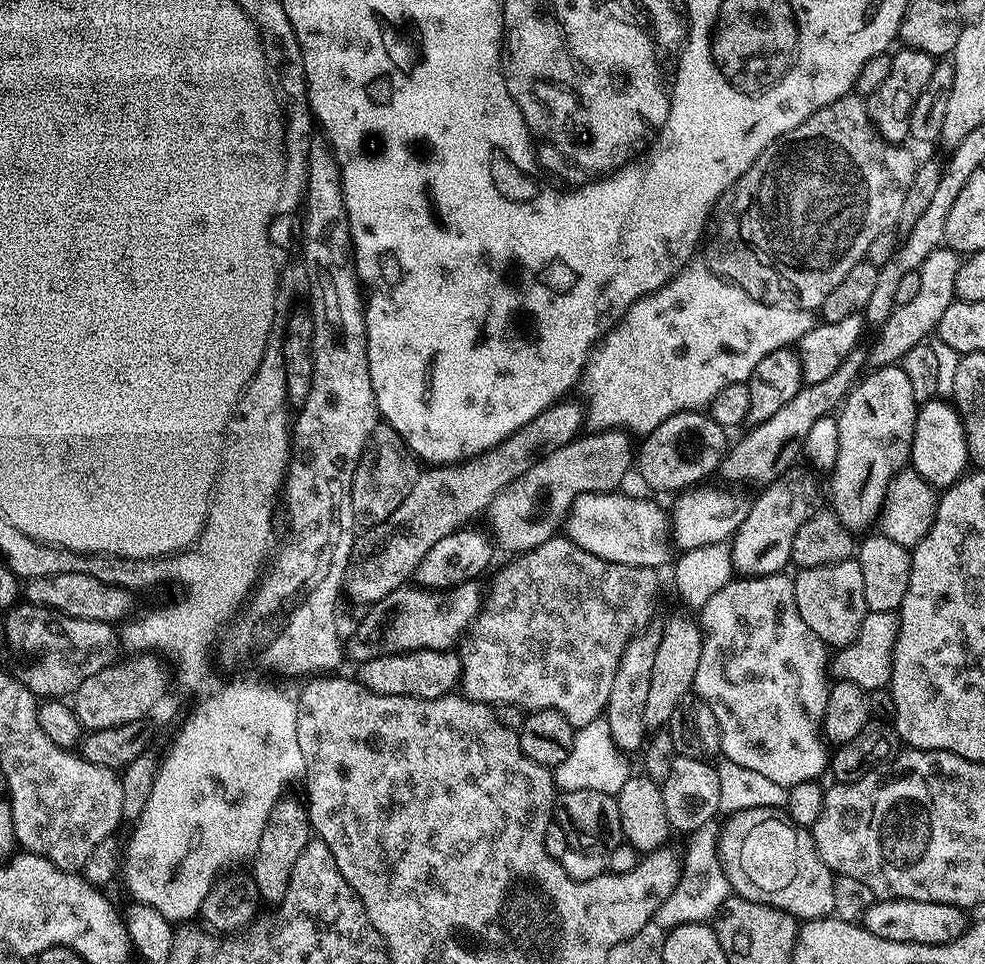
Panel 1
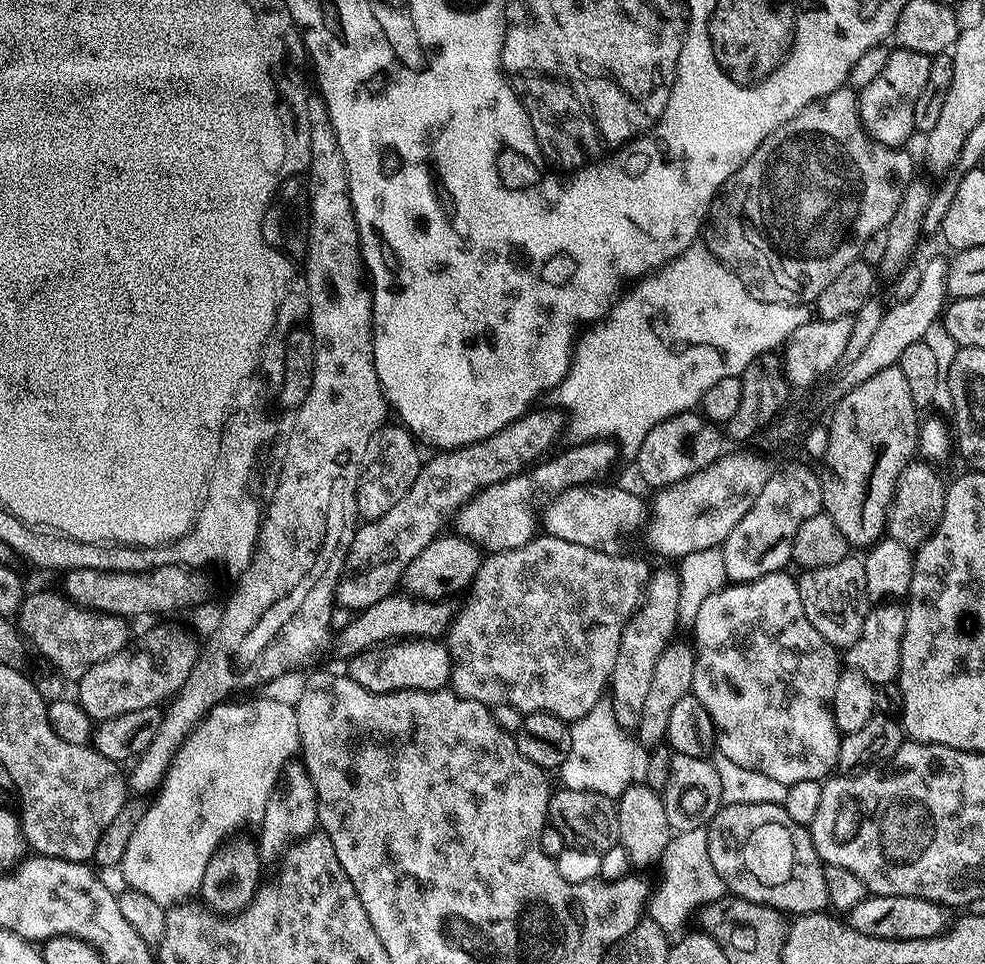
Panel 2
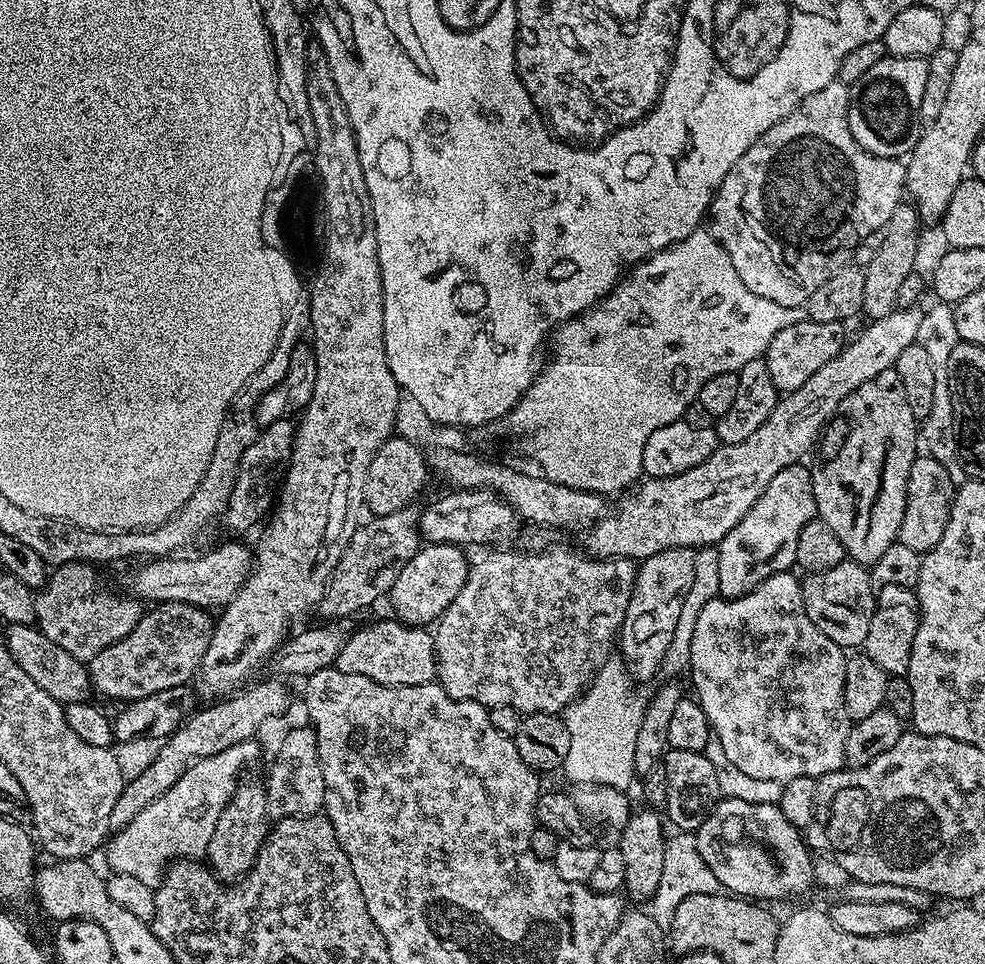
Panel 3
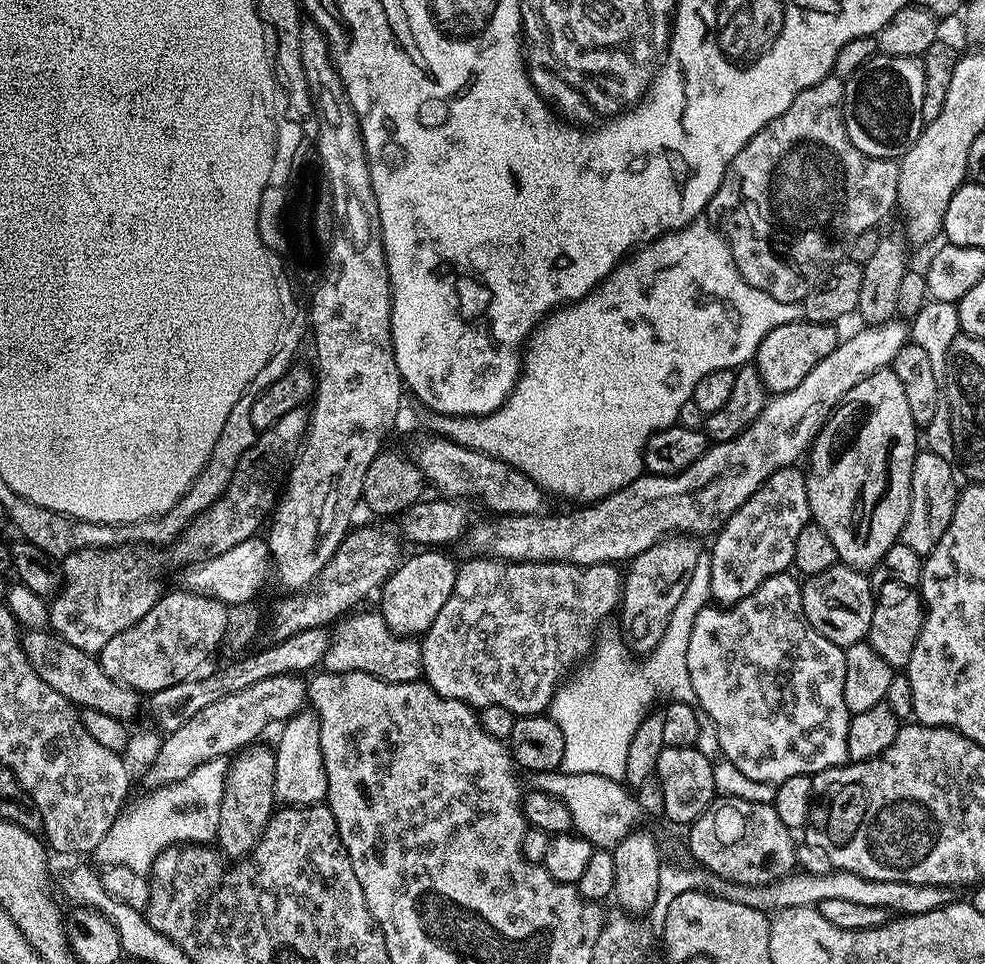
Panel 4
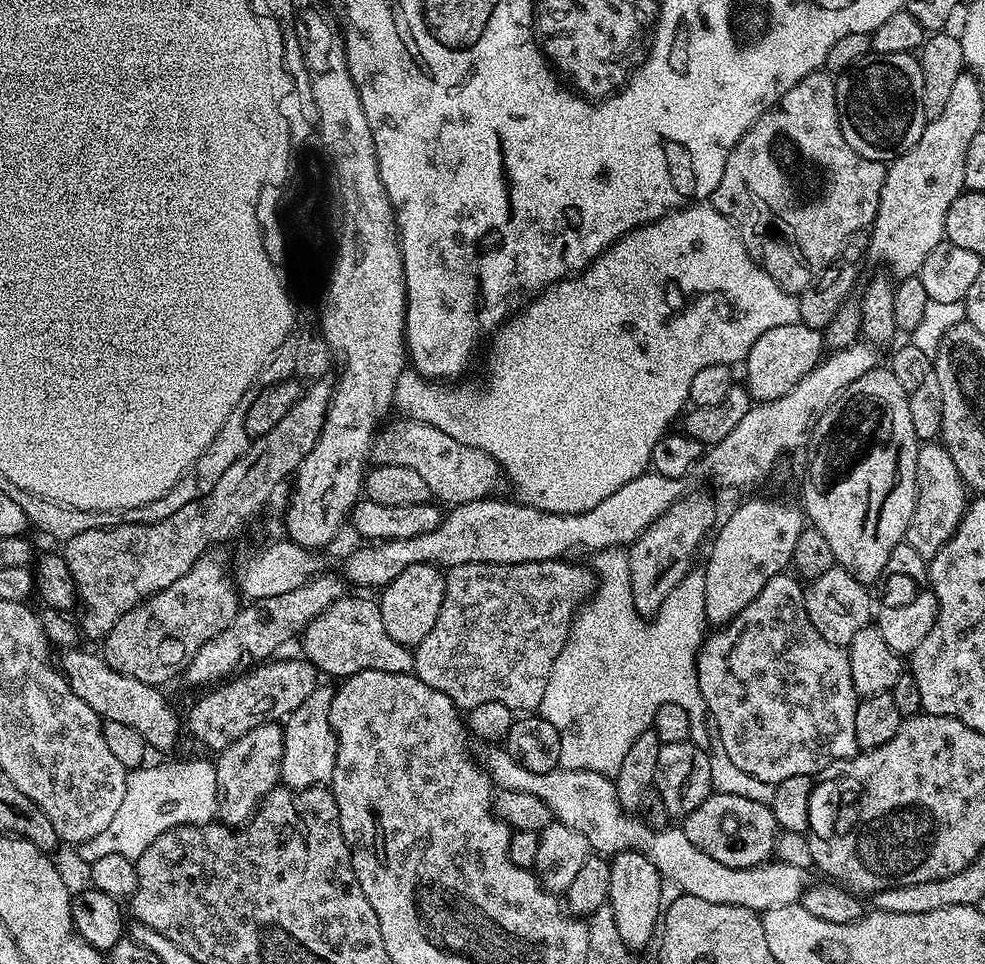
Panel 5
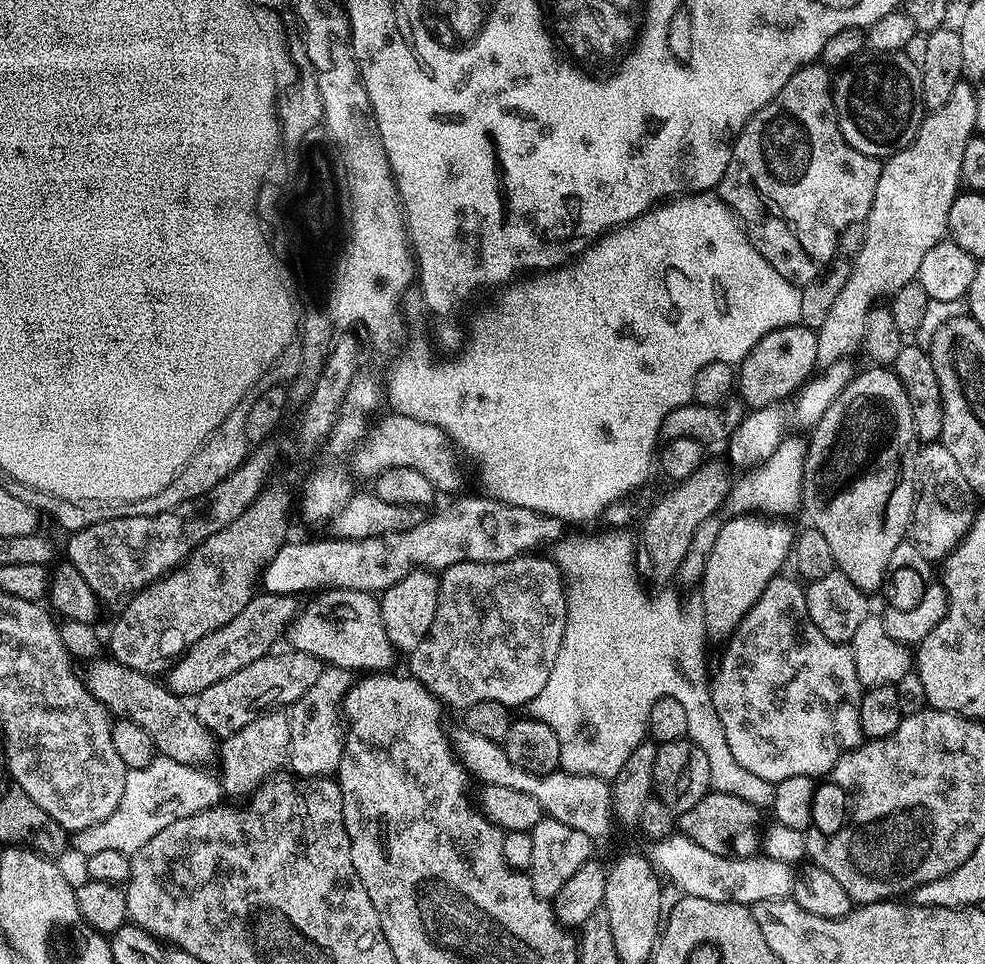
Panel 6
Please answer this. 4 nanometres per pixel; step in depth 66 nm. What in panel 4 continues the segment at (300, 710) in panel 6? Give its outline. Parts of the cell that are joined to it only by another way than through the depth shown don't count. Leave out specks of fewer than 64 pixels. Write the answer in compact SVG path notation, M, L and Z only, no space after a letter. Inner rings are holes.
M301 710L295 712L290 719L283 721L280 730L280 741L274 744L276 753L274 790L277 801L284 806L321 803L327 797L328 783L322 758L319 718L316 717L315 711Z

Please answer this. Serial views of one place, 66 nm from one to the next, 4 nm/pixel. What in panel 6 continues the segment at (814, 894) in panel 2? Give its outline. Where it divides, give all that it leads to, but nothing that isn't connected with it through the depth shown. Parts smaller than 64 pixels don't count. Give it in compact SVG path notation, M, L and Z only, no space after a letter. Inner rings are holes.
M710 790L695 806L690 806L690 810L679 813L678 832L714 854L754 856L760 844L760 816L761 813L750 802L734 798L734 794Z

